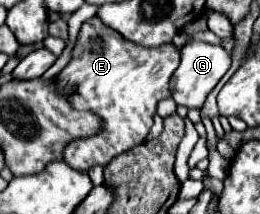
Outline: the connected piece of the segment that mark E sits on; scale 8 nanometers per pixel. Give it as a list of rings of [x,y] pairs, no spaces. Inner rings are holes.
[[[99,17],[83,23],[71,63],[57,75],[59,85],[75,85],[77,95],[71,99],[77,109],[87,109],[103,119],[103,133],[77,139],[65,147],[65,163],[77,171],[89,171],[95,165],[109,165],[119,153],[145,143],[153,125],[157,103],[167,99],[169,79],[179,67],[179,51],[173,45],[159,49],[139,47],[123,39],[117,31],[103,25]]]

